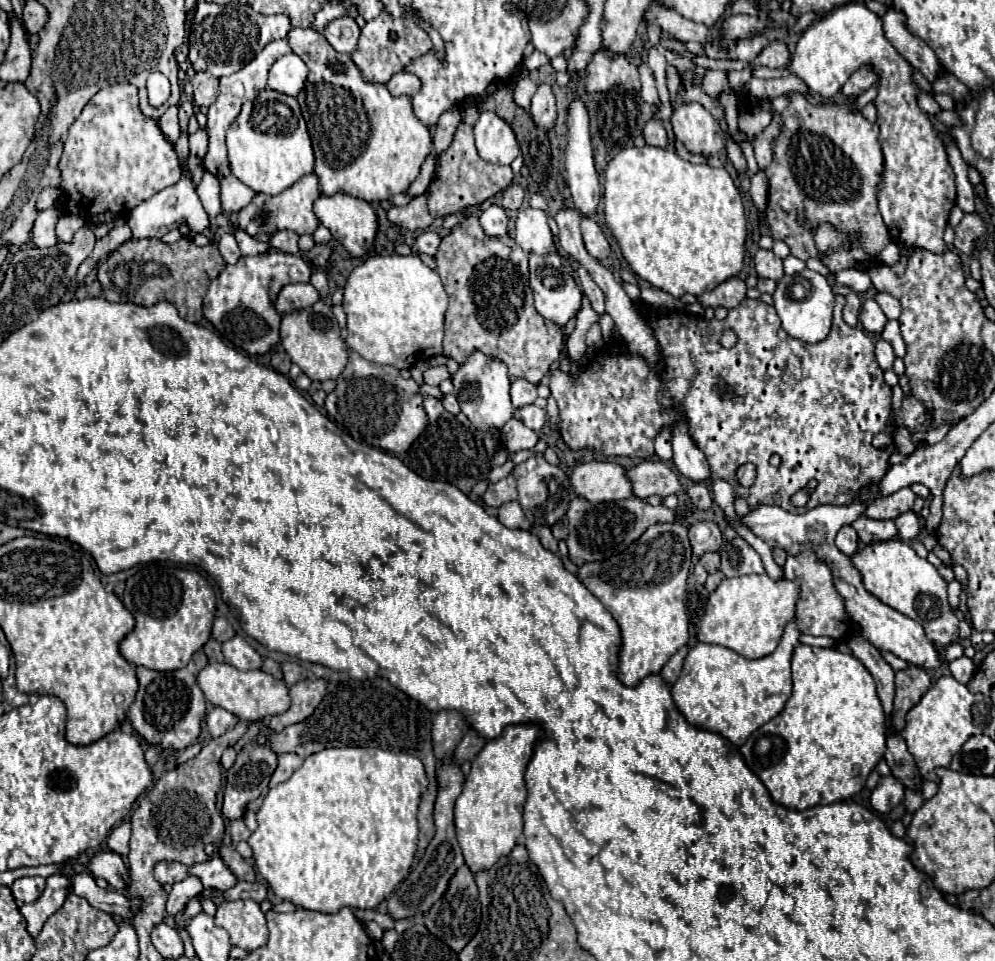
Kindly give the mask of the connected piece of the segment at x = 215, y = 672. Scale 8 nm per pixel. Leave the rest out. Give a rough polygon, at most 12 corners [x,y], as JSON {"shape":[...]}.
{"shape":[[207,663],[207,701],[245,721],[289,709],[283,681]]}

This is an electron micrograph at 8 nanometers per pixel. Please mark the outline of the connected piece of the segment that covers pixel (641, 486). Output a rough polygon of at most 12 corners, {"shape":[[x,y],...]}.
{"shape":[[661,461],[627,469],[633,495],[681,493],[677,475]]}

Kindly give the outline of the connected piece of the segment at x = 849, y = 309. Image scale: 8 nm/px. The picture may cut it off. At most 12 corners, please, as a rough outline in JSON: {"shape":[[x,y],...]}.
{"shape":[[833,273],[827,275],[831,289],[845,295],[847,303],[843,319],[847,325],[857,325],[861,307],[857,293],[847,285],[837,283]]}

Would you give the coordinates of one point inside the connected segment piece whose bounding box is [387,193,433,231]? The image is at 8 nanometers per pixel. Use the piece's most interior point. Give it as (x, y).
(414, 216)

